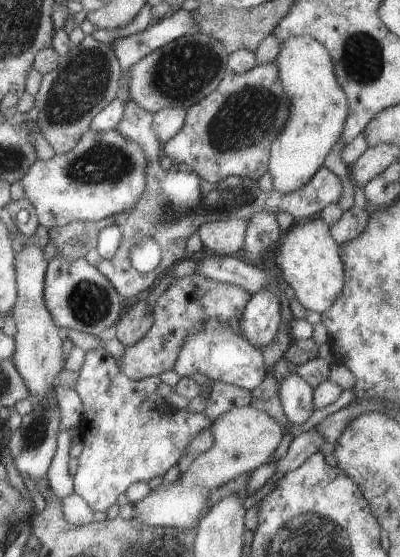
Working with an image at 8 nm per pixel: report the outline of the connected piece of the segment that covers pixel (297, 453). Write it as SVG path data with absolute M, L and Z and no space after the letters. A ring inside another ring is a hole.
M313 428L293 437L289 442L286 454L275 460L275 470L281 474L286 474L298 468L305 458L318 451L322 442L323 438L320 433L314 431Z

